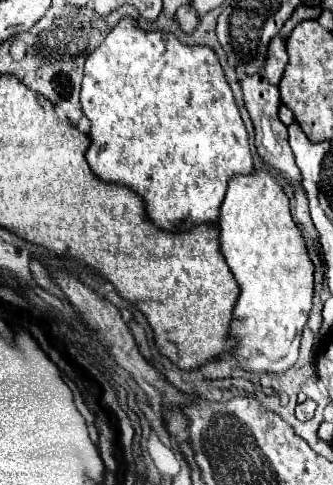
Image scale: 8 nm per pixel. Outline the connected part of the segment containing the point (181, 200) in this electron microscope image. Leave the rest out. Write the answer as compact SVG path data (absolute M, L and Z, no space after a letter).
M130 18L120 20L114 30L106 36L106 40L86 58L86 66L84 66L84 80L82 80L82 92L80 92L80 104L82 104L82 112L86 114L86 118L90 120L90 146L86 150L86 162L90 166L90 170L94 172L96 178L104 180L104 182L112 182L112 184L120 184L126 186L130 190L134 190L146 208L146 216L152 222L152 226L166 230L166 232L190 232L196 226L202 224L210 224L214 226L218 220L218 210L222 204L222 198L226 194L226 186L230 182L230 176L234 174L250 174L252 172L252 154L248 148L248 134L244 128L244 122L240 118L238 106L234 102L232 90L224 78L222 66L218 62L218 56L208 48L208 46L194 46L188 48L184 44L180 44L174 36L164 34L164 32L144 32L140 30Z

